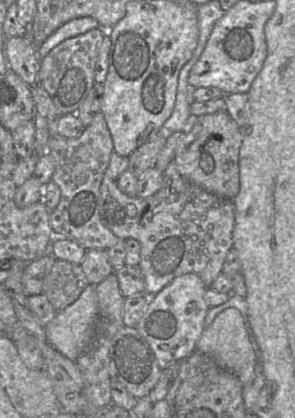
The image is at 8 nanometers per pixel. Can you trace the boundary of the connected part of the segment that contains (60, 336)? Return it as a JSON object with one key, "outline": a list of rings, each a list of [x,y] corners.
{"outline":[[[89,284],[80,296],[64,310],[58,311],[51,322],[45,325],[46,340],[50,346],[75,362],[92,343],[98,316],[97,284]]]}

